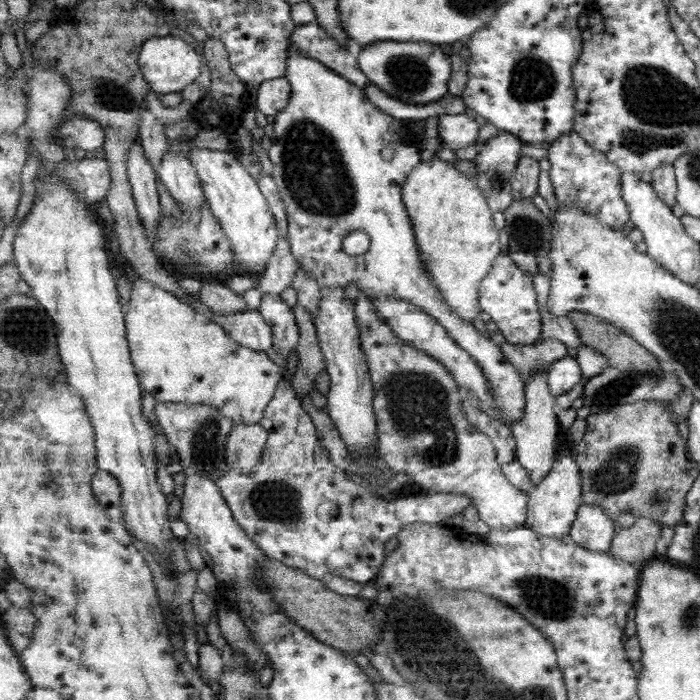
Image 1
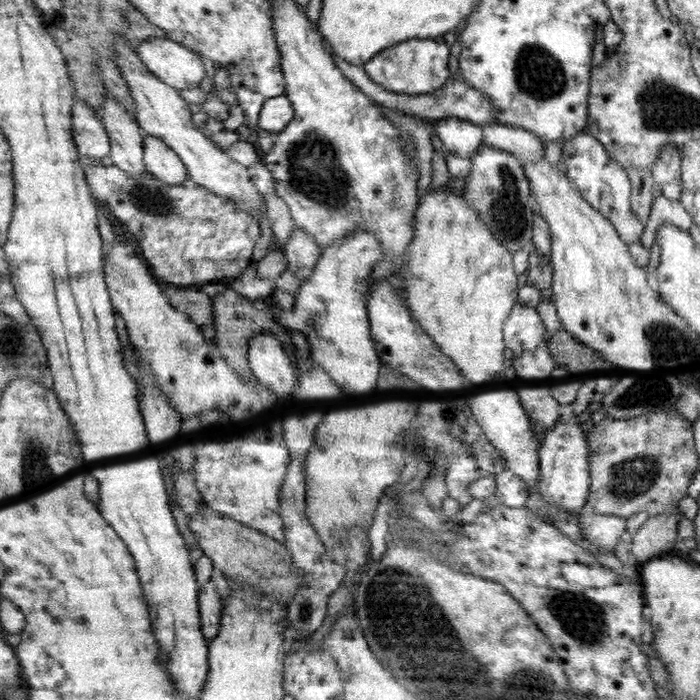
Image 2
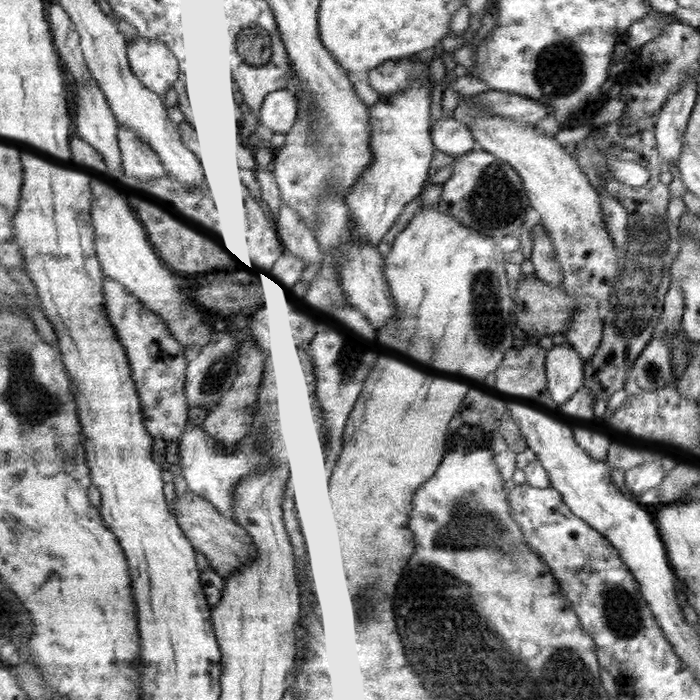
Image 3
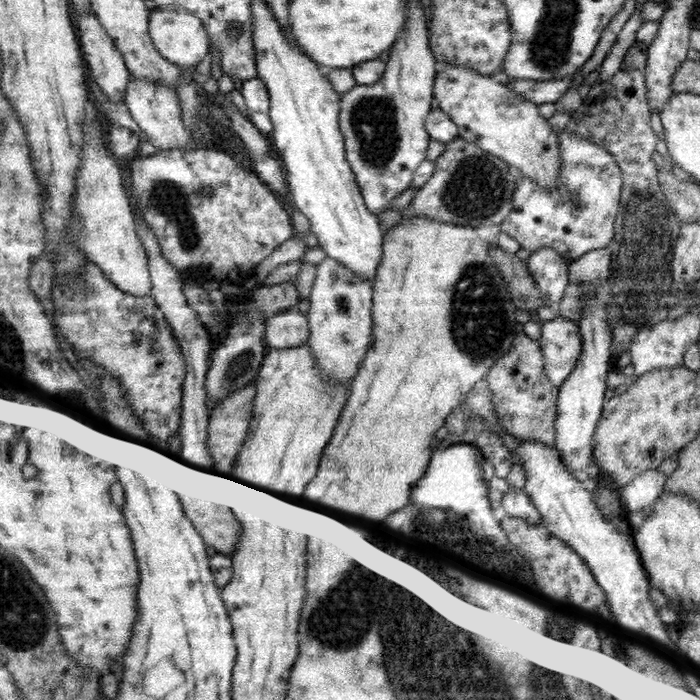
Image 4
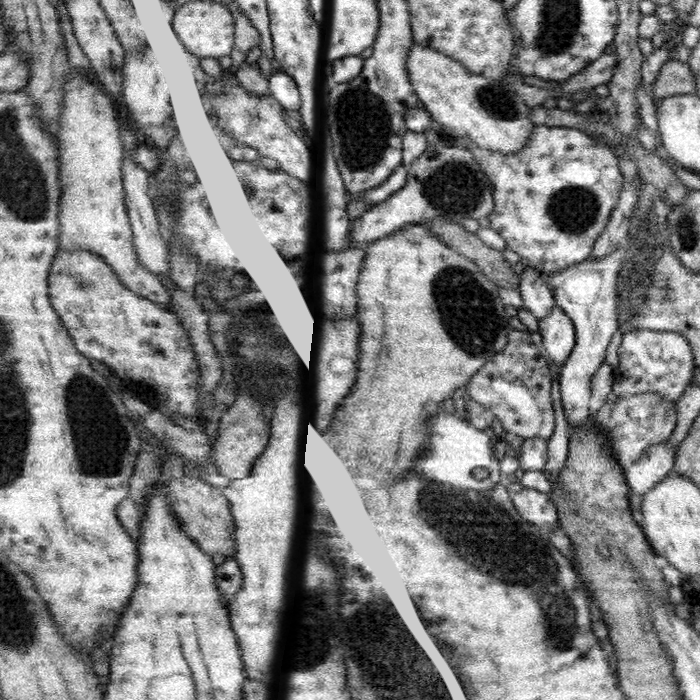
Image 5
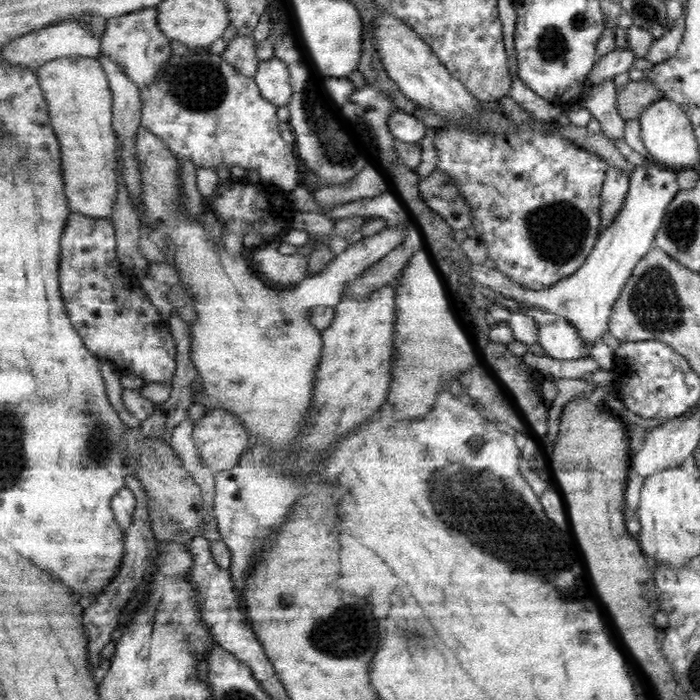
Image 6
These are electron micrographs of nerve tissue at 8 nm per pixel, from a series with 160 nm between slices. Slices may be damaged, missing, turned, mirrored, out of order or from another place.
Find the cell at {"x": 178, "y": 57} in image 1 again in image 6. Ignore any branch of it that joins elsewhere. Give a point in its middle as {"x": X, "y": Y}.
{"x": 196, "y": 18}

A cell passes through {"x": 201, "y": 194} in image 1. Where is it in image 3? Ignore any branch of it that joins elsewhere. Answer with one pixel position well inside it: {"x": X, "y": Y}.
{"x": 140, "y": 161}

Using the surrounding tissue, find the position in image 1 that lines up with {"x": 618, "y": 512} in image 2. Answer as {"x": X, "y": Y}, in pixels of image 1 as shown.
{"x": 617, "y": 496}

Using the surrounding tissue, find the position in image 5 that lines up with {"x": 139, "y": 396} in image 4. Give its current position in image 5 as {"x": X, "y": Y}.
{"x": 155, "y": 393}

